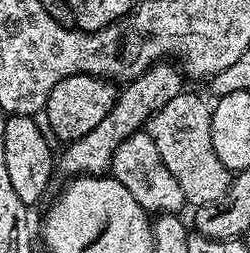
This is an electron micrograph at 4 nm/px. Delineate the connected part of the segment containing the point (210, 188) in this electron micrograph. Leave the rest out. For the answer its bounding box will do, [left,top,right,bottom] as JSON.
[148,89,232,205]

